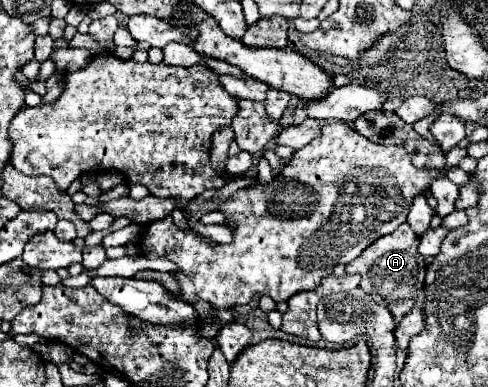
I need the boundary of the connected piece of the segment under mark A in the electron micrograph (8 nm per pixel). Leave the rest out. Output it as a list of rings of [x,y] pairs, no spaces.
[[[401,224],[397,232],[389,236],[381,236],[379,240],[375,240],[375,244],[371,244],[371,248],[365,248],[361,256],[357,256],[351,264],[345,266],[347,274],[361,274],[359,286],[371,296],[379,298],[379,304],[385,304],[393,312],[395,322],[399,322],[403,314],[407,314],[415,306],[417,298],[423,292],[427,262],[417,252],[417,246],[419,246],[419,238],[411,230],[411,226]]]

